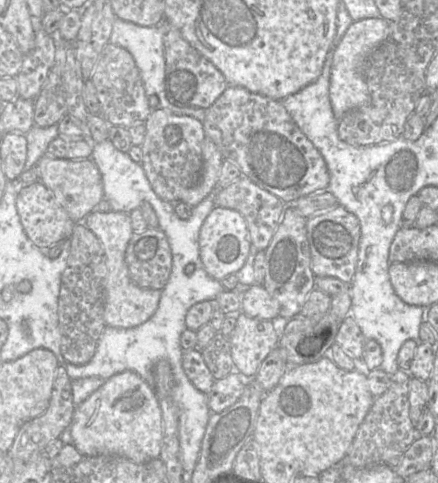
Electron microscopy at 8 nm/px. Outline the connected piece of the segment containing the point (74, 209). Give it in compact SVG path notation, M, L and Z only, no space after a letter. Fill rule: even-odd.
M46 153L36 167L39 181L53 192L57 203L74 223L83 223L86 216L94 211L95 206L103 199L101 174L91 158L57 159Z

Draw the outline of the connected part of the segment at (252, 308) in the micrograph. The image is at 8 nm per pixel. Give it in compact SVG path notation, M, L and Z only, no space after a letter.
M253 283L242 295L241 312L250 317L272 320L279 316L279 310L278 301L262 284Z

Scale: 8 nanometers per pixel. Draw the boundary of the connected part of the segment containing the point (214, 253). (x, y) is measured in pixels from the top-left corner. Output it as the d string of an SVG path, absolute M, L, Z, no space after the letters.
M216 206L201 226L199 233L201 261L207 274L220 282L225 277L236 274L242 268L251 245L246 220L236 210Z

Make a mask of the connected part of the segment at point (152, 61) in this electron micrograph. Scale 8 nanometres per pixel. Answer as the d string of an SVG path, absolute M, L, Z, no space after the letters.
M116 17L112 33L110 36L110 43L126 49L133 57L139 71L144 85L147 98L155 95L159 99L159 105L155 110L169 110L175 115L184 115L193 117L203 123L206 117L206 109L192 108L192 107L178 107L170 103L165 91L165 57L164 45L161 31L158 26L139 26L137 24L124 21Z

